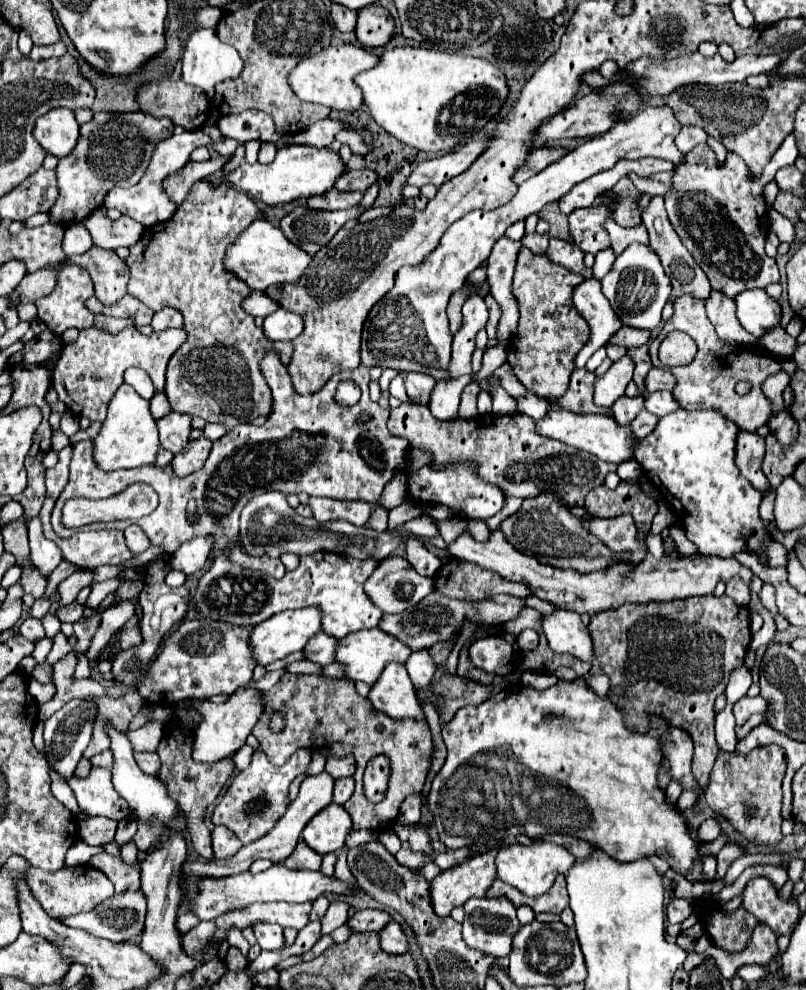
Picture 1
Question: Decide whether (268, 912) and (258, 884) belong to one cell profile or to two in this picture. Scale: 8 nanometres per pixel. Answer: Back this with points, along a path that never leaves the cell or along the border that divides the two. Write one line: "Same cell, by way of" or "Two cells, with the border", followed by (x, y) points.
Two cells, with the border (215, 920), (225, 915), (228, 911), (242, 910), (244, 907), (257, 902), (286, 902), (291, 904), (302, 904), (306, 901), (313, 902)

